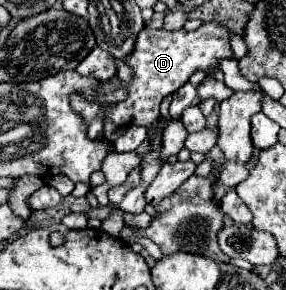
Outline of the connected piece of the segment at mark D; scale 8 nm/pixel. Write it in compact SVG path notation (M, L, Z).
M219 21L203 23L193 33L189 33L185 29L173 31L173 33L169 33L165 29L143 29L137 35L133 51L125 59L125 63L133 69L133 79L129 83L123 83L115 75L113 79L99 83L101 95L107 95L107 93L113 93L113 91L125 87L127 99L123 99L119 103L101 103L101 101L89 101L83 93L73 93L69 97L71 107L75 113L79 113L83 117L87 127L97 119L99 113L103 113L103 121L111 121L117 127L131 127L131 125L151 127L153 123L159 121L159 105L167 95L171 95L179 87L183 87L197 69L207 71L209 67L217 65L217 61L223 57L231 57L231 45L229 45L229 29Z

